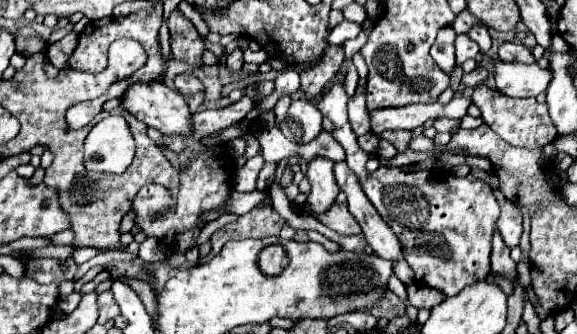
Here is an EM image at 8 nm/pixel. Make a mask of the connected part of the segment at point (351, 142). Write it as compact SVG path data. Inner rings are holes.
M334 83L318 109L334 123L332 137L344 147L348 167L358 175L370 203L390 225L402 243L408 265L416 273L416 281L434 287L448 297L462 291L466 285L484 281L490 273L490 241L500 217L500 205L494 191L474 175L454 177L446 169L404 171L400 167L378 167L374 173L366 171L368 155L358 147L356 135L350 129L346 115L348 95L342 83Z

